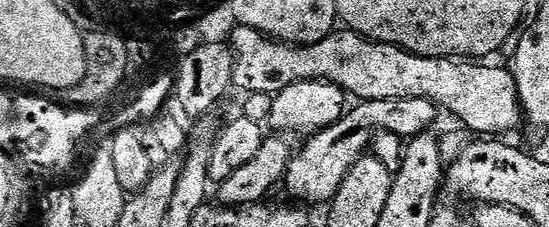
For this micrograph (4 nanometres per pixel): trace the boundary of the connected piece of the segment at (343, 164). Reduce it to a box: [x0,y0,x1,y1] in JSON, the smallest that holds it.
[283,97,439,204]

